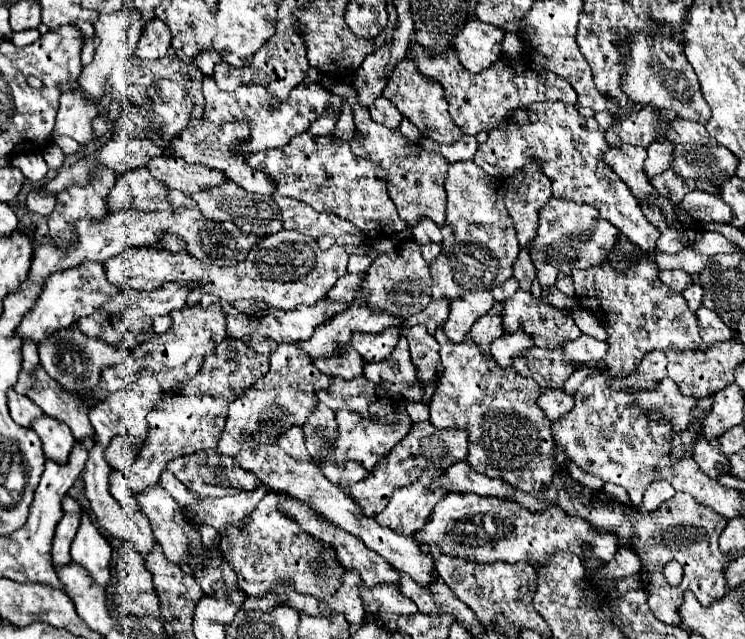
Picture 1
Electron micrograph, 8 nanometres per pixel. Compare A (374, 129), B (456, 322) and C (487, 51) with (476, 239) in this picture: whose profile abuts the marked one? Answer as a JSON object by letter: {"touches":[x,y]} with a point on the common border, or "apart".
{"A":{"touches":[445,194]},"B":{"touches":[471,291]},"C":"apart"}

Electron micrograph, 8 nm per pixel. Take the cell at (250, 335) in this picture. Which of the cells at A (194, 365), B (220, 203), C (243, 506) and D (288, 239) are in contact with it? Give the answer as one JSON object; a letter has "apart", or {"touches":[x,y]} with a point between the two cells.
{"A":{"touches":[225,318]},"B":"apart","C":"apart","D":{"touches":[296,307]}}

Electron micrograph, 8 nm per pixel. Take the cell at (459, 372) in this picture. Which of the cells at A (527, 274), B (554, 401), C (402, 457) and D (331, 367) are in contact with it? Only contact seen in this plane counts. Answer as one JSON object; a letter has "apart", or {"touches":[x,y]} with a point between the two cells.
{"A":"apart","B":{"touches":[540,407]},"C":{"touches":[451,427]},"D":"apart"}

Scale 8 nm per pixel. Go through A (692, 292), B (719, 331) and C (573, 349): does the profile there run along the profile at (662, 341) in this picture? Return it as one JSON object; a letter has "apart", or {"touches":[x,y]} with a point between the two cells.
{"A":{"touches":[686,304]},"B":{"touches":[698,330]},"C":{"touches":[607,349]}}

